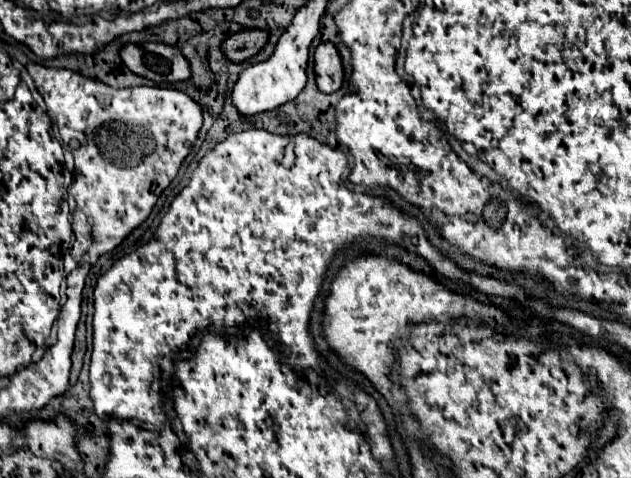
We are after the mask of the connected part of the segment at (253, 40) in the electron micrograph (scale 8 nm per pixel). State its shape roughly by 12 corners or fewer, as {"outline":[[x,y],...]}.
{"outline":[[243,30],[223,42],[231,62],[245,62],[267,44],[265,30]]}

